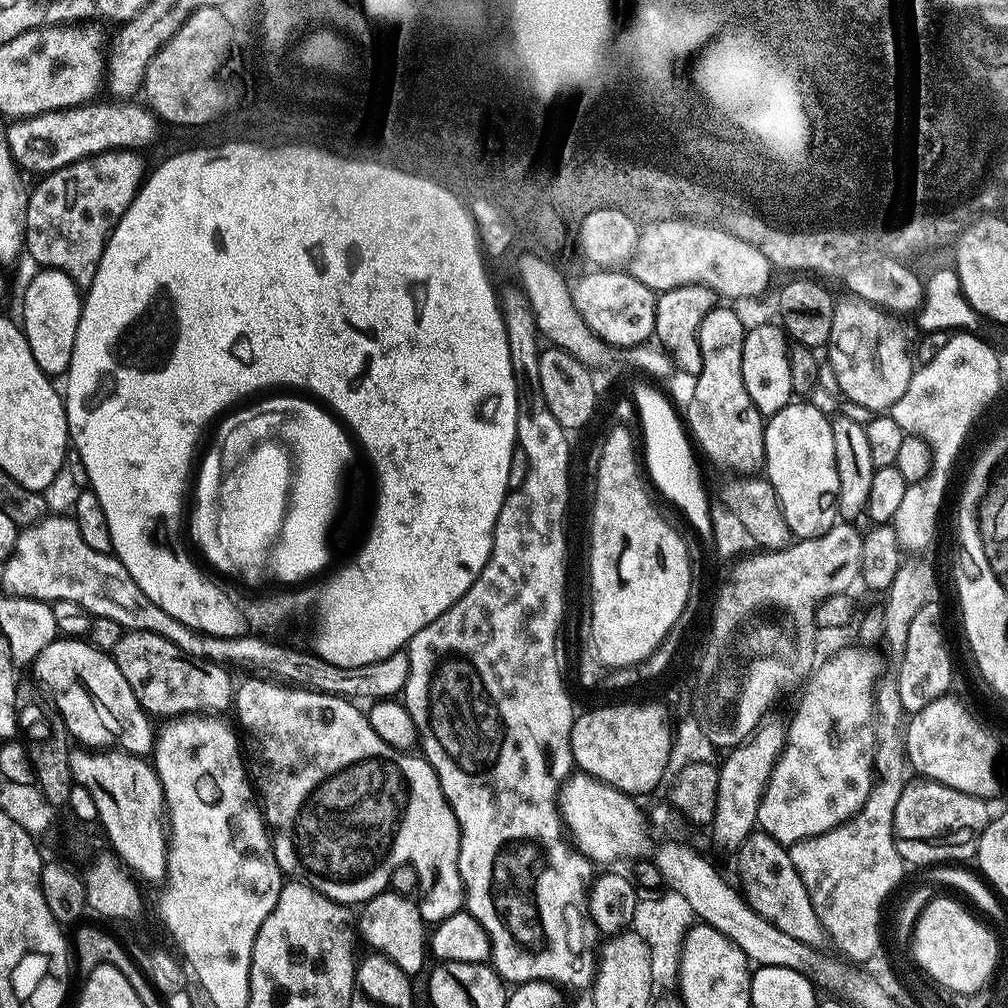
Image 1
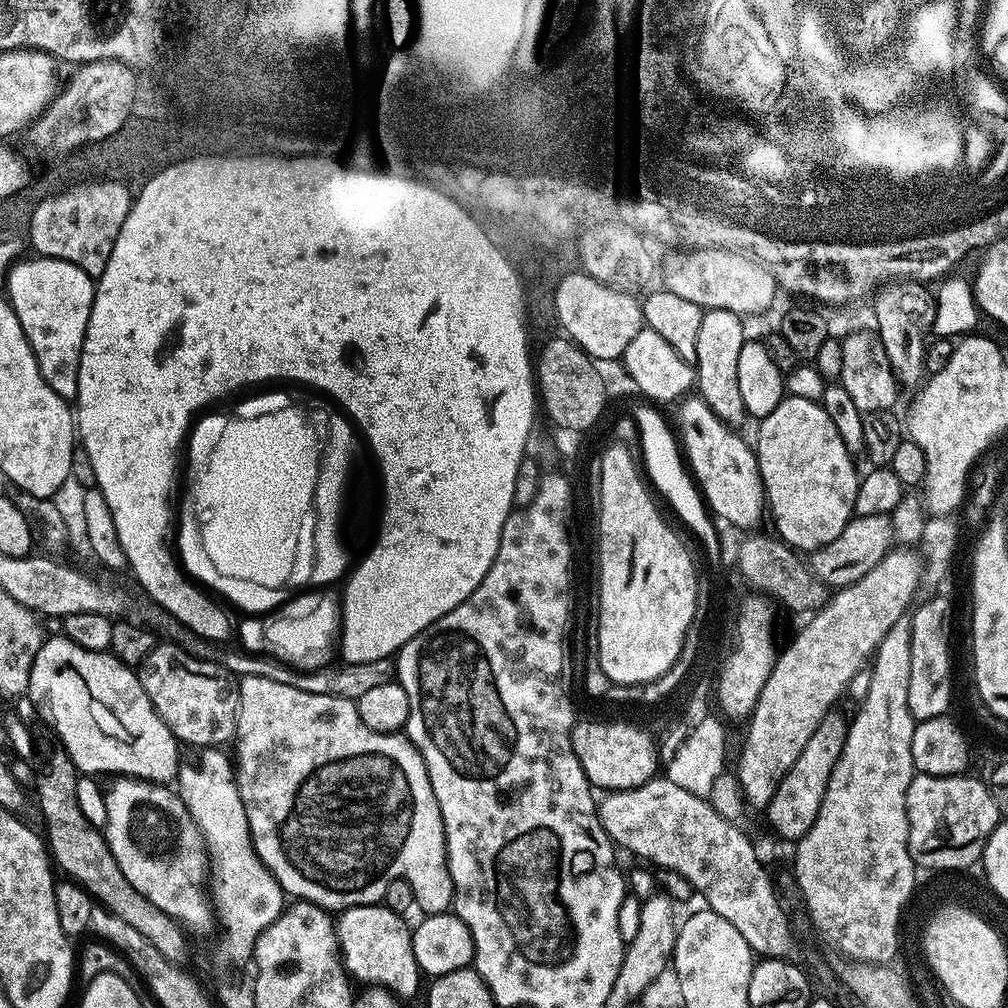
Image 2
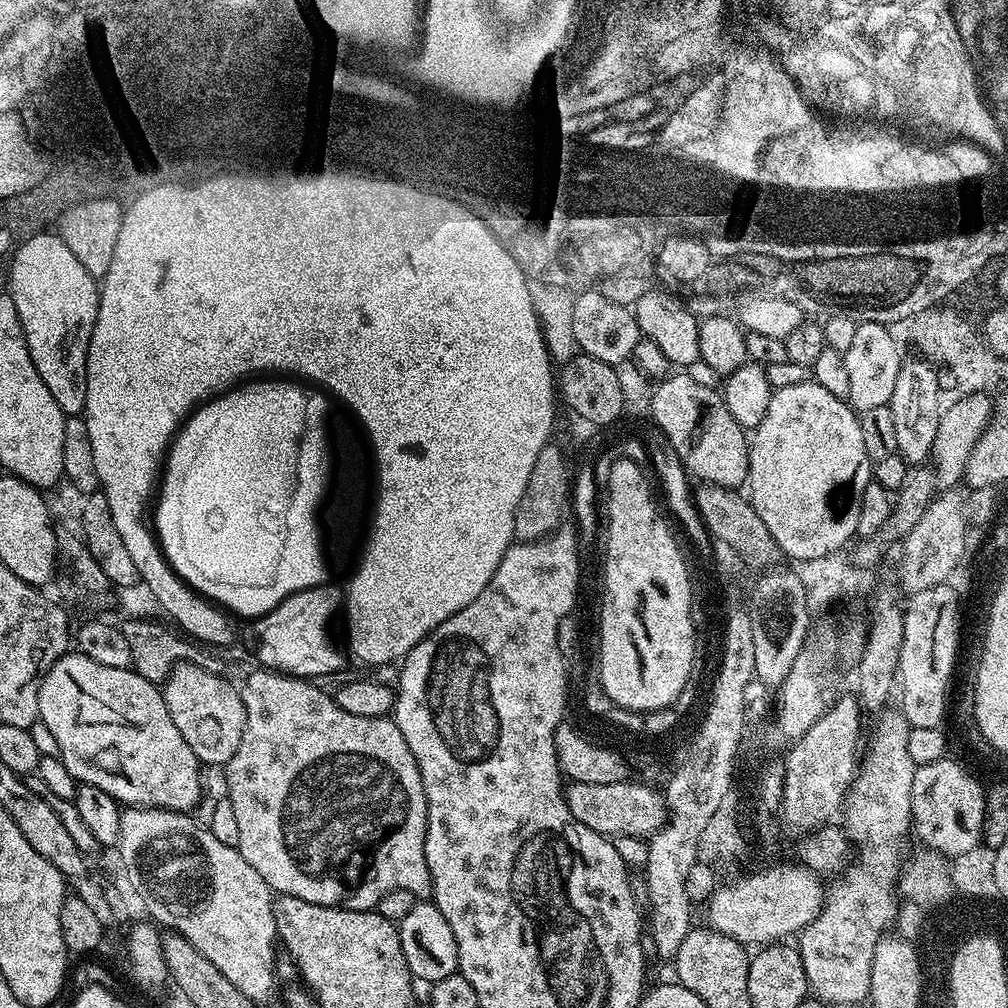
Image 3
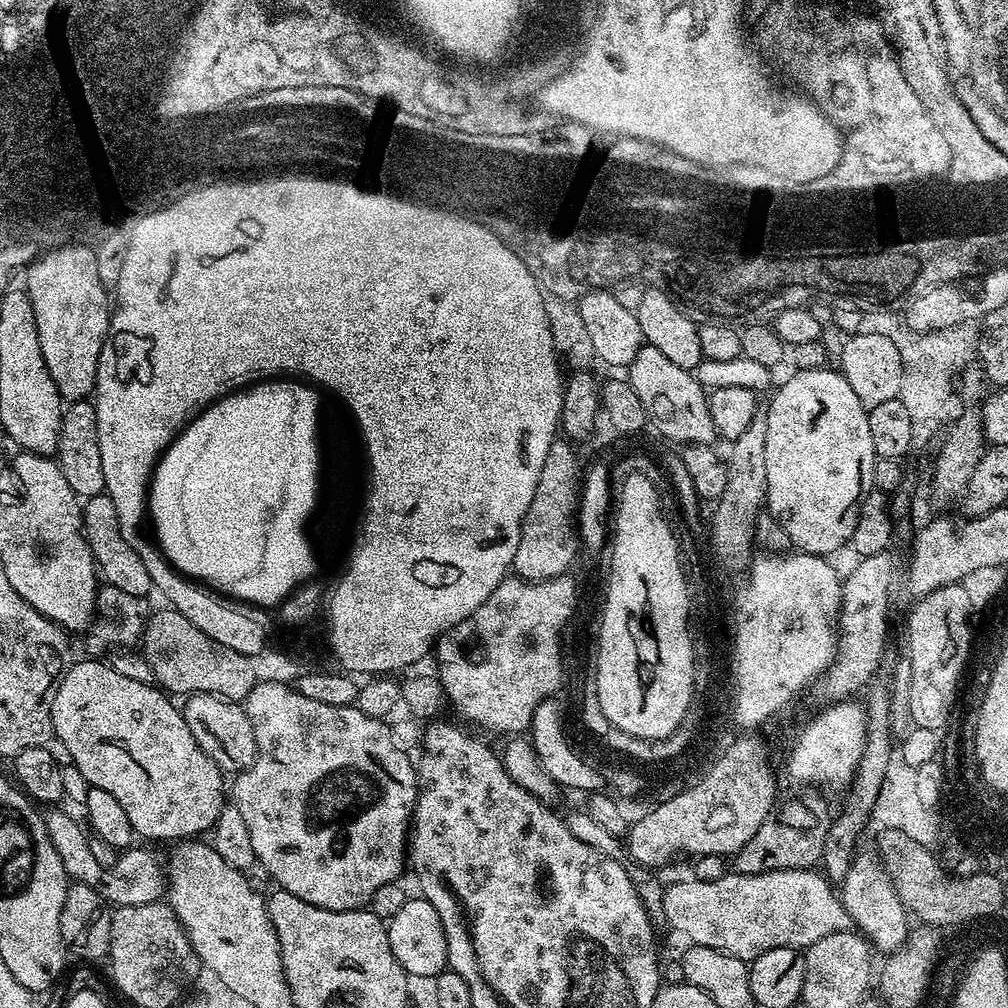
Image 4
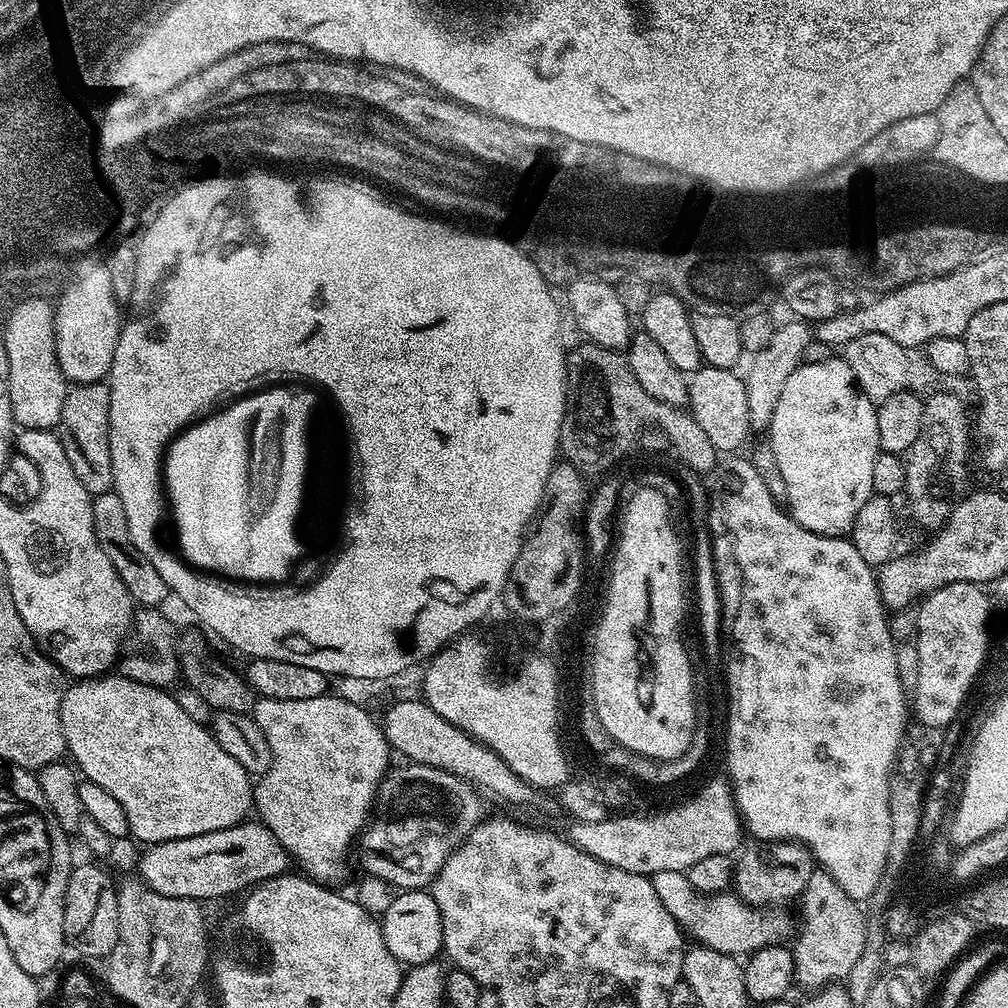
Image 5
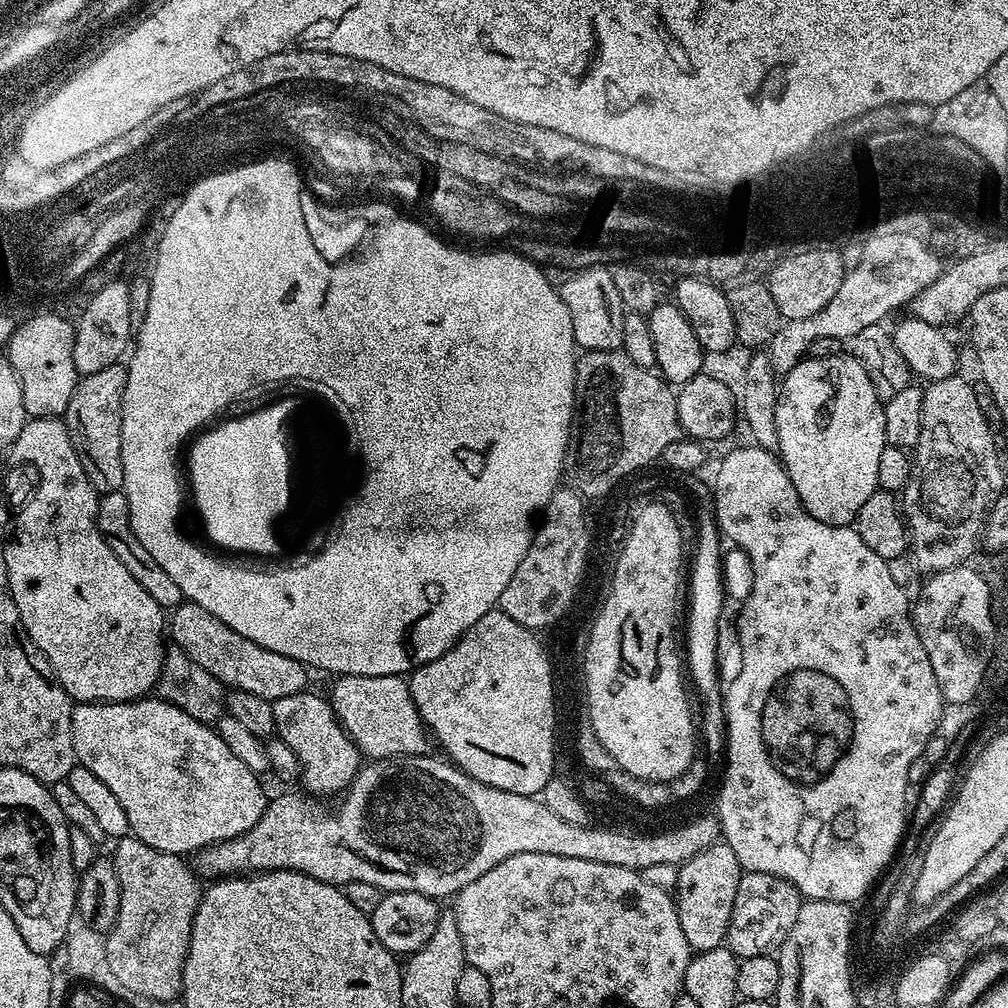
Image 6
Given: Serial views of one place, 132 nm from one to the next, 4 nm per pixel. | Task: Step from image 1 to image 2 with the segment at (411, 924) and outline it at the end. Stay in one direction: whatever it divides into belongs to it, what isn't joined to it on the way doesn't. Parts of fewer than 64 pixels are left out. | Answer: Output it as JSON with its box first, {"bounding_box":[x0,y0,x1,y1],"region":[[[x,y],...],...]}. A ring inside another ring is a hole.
{"bounding_box":[335,904,422,998],"region":[[[357,904],[343,909],[344,912],[335,921],[336,940],[340,944],[340,958],[344,961],[344,970],[353,981],[361,980],[361,985],[385,988],[397,998],[412,996],[420,988],[422,973],[418,962],[414,958],[412,945],[412,928],[407,924],[405,917],[399,912],[378,904]]]}

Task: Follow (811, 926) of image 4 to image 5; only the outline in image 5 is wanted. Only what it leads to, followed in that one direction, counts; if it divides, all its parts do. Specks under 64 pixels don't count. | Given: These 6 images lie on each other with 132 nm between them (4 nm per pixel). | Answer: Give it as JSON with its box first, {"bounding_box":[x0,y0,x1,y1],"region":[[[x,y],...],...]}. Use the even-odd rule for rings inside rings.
{"bounding_box":[652,870,794,958],"region":[[[662,870],[658,874],[652,876],[652,885],[654,892],[662,901],[662,906],[666,907],[670,916],[674,918],[681,929],[691,934],[705,948],[718,950],[719,953],[725,953],[728,956],[742,958],[752,955],[759,949],[764,949],[766,946],[785,943],[790,932],[793,933],[794,922],[792,926],[791,918],[784,912],[785,909],[769,906],[766,908],[756,908],[751,904],[745,903],[739,896],[732,892],[703,894],[696,891],[690,886],[687,873],[682,873],[676,870]]]}

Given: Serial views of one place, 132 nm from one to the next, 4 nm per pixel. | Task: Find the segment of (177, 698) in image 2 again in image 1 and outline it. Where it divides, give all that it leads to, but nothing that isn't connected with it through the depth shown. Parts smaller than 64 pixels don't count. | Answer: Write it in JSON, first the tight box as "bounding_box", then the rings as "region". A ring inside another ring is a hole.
{"bounding_box":[110,631,234,718],"region":[[[125,631],[123,639],[110,653],[116,661],[122,678],[134,690],[141,708],[149,717],[180,718],[193,714],[224,714],[234,704],[234,680],[228,677],[229,669],[212,660],[187,656],[182,649],[159,637],[158,634]]]}

